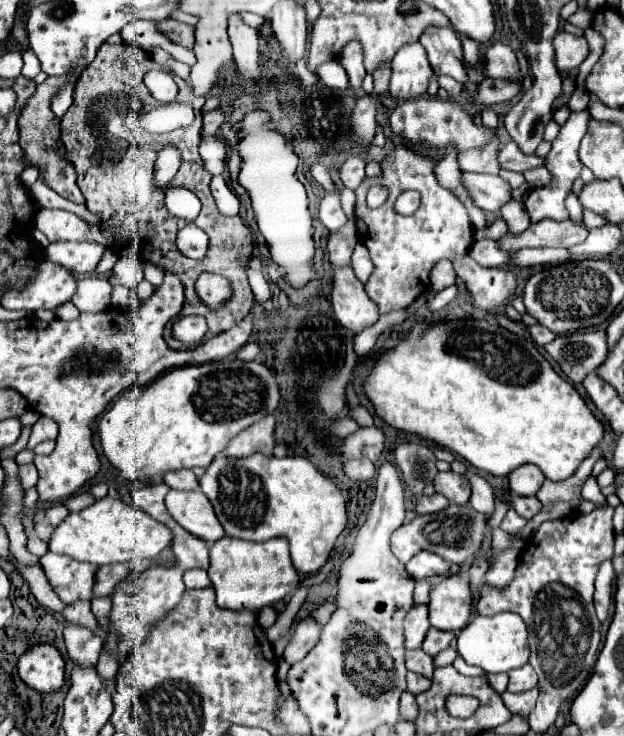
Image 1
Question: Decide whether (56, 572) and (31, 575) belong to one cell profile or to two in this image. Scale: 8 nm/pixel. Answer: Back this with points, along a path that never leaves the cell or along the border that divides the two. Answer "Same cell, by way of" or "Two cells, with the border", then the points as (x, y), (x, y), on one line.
Two cells, with the border (39, 565), (45, 573), (47, 580), (50, 580), (56, 595), (66, 605)

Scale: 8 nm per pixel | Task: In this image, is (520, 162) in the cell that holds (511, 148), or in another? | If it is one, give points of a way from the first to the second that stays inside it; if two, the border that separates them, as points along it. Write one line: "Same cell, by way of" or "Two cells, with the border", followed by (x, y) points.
Same cell, by way of (515, 156)

